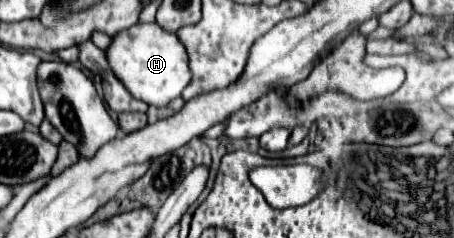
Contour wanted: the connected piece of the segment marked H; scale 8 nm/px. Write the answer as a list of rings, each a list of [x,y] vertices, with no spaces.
[[[136,23],[130,29],[114,35],[112,45],[106,49],[106,59],[126,89],[130,89],[130,93],[140,101],[154,107],[166,107],[170,101],[180,97],[192,77],[188,53],[178,35],[162,29],[158,23]]]

